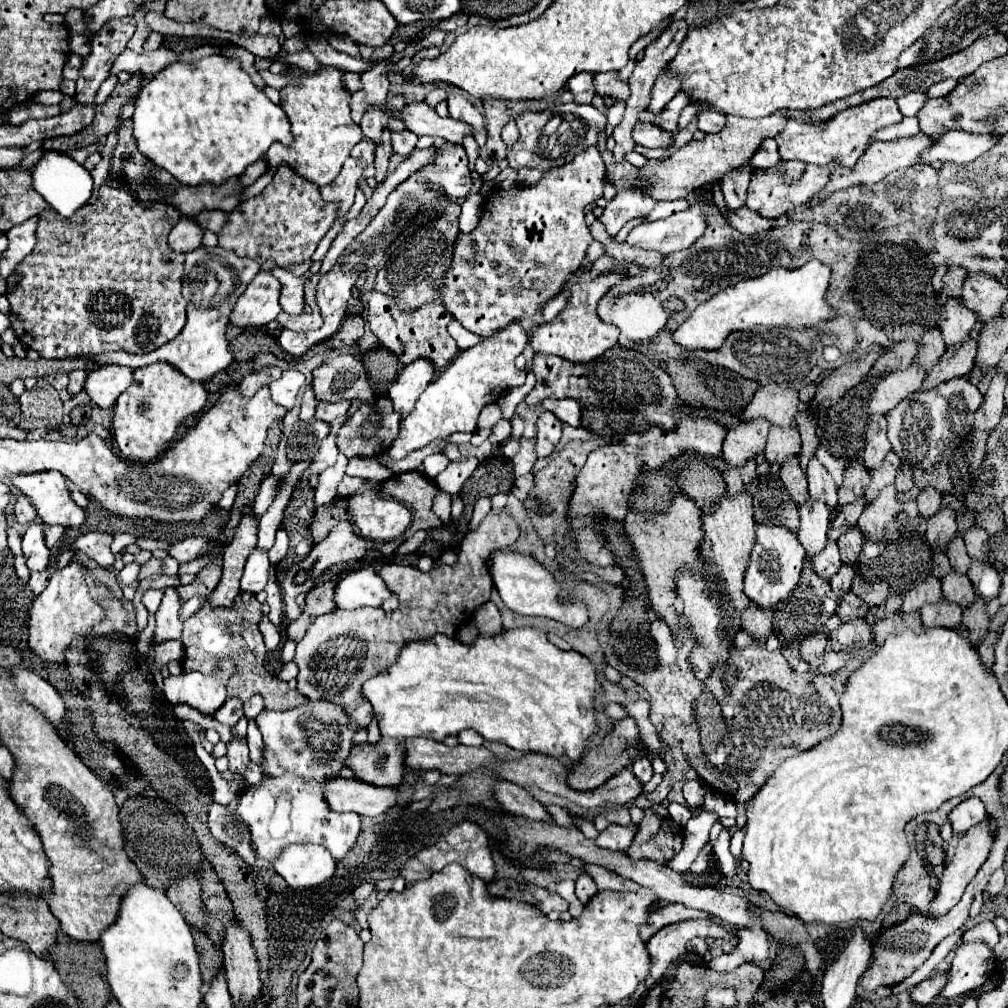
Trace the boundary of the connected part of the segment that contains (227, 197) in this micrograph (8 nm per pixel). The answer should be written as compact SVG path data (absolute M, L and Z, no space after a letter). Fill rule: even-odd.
M124 166L128 188L134 190L134 194L144 202L166 202L170 206L176 206L184 216L198 216L202 210L222 210L222 212L232 212L240 202L242 202L242 192L244 186L240 178L230 178L224 184L198 184L198 186L186 186L174 180L166 170L158 166Z

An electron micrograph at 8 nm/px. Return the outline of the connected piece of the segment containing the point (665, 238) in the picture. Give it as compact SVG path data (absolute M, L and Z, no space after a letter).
M698 206L672 214L666 220L640 224L628 234L628 246L654 250L660 254L684 250L704 234L706 222Z

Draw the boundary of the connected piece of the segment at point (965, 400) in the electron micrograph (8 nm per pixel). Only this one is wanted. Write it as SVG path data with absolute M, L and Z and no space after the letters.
M968 376L952 378L938 384L932 390L914 392L906 396L894 410L886 414L888 418L888 440L892 450L900 456L904 464L912 468L930 470L940 462L940 454L946 446L962 440L974 428L974 410L982 404L980 390L968 380Z

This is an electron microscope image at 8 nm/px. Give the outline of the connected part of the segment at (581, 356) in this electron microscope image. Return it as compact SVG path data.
M588 272L582 274L578 284L572 288L568 306L560 312L556 320L536 324L530 328L530 346L534 352L554 354L572 364L588 364L618 342L620 330L608 322L602 322L600 316L596 314L596 306L598 306L598 300L610 290L610 286L620 282L624 274L610 274L610 278L598 278L598 282L586 282L586 278L590 278Z

